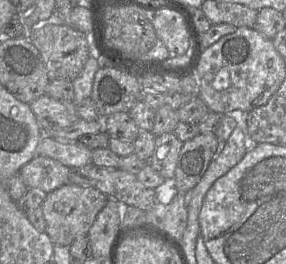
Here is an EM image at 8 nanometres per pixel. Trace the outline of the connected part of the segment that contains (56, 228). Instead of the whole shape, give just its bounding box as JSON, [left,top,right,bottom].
[41,183,108,246]

